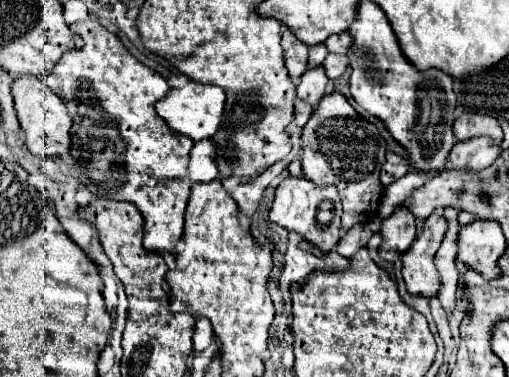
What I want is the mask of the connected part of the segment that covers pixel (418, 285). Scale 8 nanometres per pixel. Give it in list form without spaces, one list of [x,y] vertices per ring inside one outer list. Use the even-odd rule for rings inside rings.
[[[433,214],[423,222],[423,228],[417,230],[413,246],[401,256],[403,262],[403,280],[407,290],[413,296],[437,298],[441,290],[441,278],[433,264],[433,256],[445,236],[447,222],[445,218]]]

